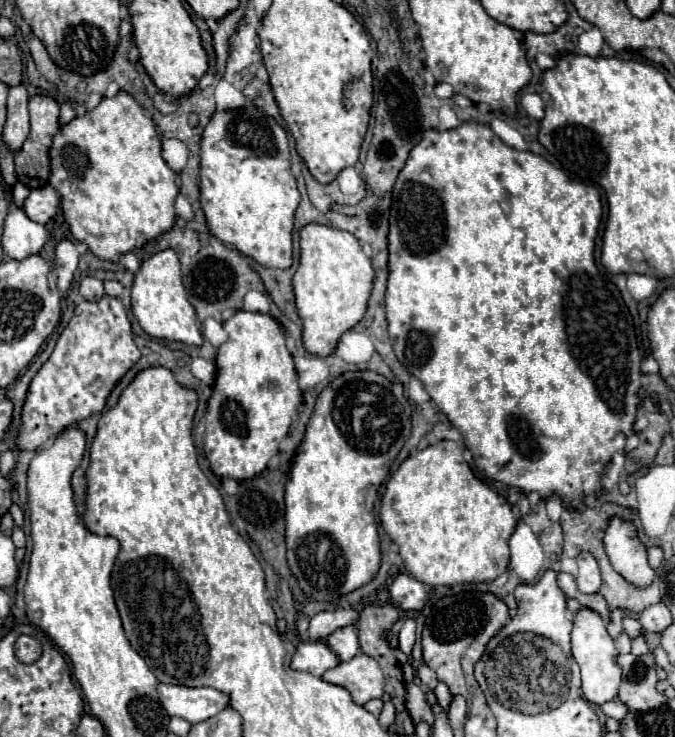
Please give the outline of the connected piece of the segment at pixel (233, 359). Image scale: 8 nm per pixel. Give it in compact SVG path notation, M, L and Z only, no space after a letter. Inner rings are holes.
M236 311L224 321L228 341L218 347L216 385L208 401L204 451L218 477L234 481L258 477L278 453L280 441L298 415L302 391L280 323L272 315Z

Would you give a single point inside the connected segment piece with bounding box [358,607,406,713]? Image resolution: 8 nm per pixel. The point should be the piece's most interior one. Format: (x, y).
(374, 623)

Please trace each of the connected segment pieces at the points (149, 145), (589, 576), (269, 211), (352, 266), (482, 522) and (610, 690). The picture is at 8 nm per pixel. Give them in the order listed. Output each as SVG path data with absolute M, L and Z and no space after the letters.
M120 91L112 99L104 97L96 109L60 127L50 149L50 171L50 185L62 197L64 219L70 225L72 235L86 243L88 249L104 261L118 263L120 255L144 247L148 241L170 231L176 221L176 173L162 159L162 143L156 133L156 123L144 115L142 107L126 91Z
M582 553L578 555L578 575L576 575L576 581L578 581L578 591L580 593L598 593L600 589L600 571L598 571L598 563L596 559L590 555L590 553Z
M258 107L216 111L212 115L200 143L200 193L200 203L214 237L236 245L240 253L252 257L258 265L272 269L288 269L292 265L292 229L300 193L297 178L290 173L288 135L272 117Z
M310 223L300 231L300 267L294 275L298 317L304 323L304 347L308 353L328 357L340 337L362 321L374 285L374 269L362 245L348 231Z
M438 441L416 455L410 455L386 483L380 505L380 521L388 537L398 545L404 567L410 575L430 587L452 587L456 583L490 583L500 577L510 563L508 539L514 533L516 519L512 505L478 481L454 441Z
M580 609L574 617L572 629L572 655L582 671L582 691L584 697L594 705L604 705L608 701L616 701L618 687L622 683L622 669L618 667L618 651L612 637L606 631L604 621L598 613L590 609Z

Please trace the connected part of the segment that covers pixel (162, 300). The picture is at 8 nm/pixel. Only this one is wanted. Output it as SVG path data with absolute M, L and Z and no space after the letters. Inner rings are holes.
M172 249L160 251L146 259L140 271L134 275L132 285L132 313L142 327L144 333L156 339L166 341L180 341L192 347L202 345L202 333L196 323L196 311L186 297L186 289L182 285L182 269L178 255Z

